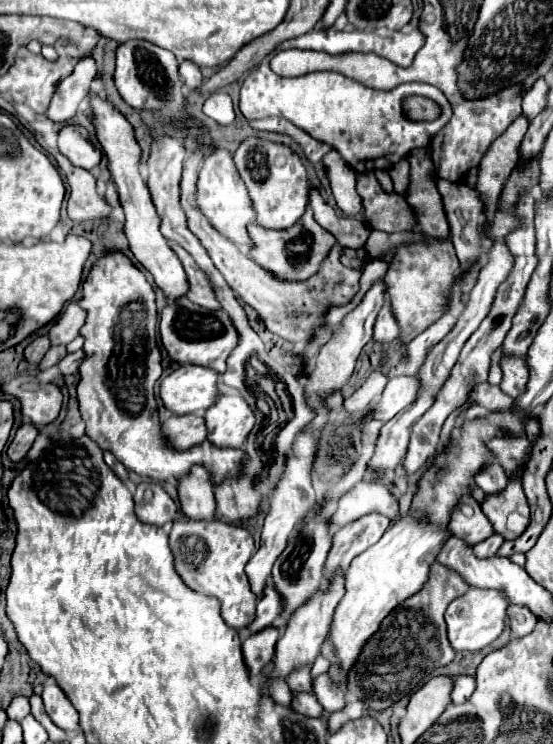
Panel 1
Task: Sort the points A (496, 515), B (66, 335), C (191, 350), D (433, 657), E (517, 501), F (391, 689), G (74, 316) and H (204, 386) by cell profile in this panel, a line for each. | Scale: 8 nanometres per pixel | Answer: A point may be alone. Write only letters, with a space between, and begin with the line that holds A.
A E
B G
C
D F
H

